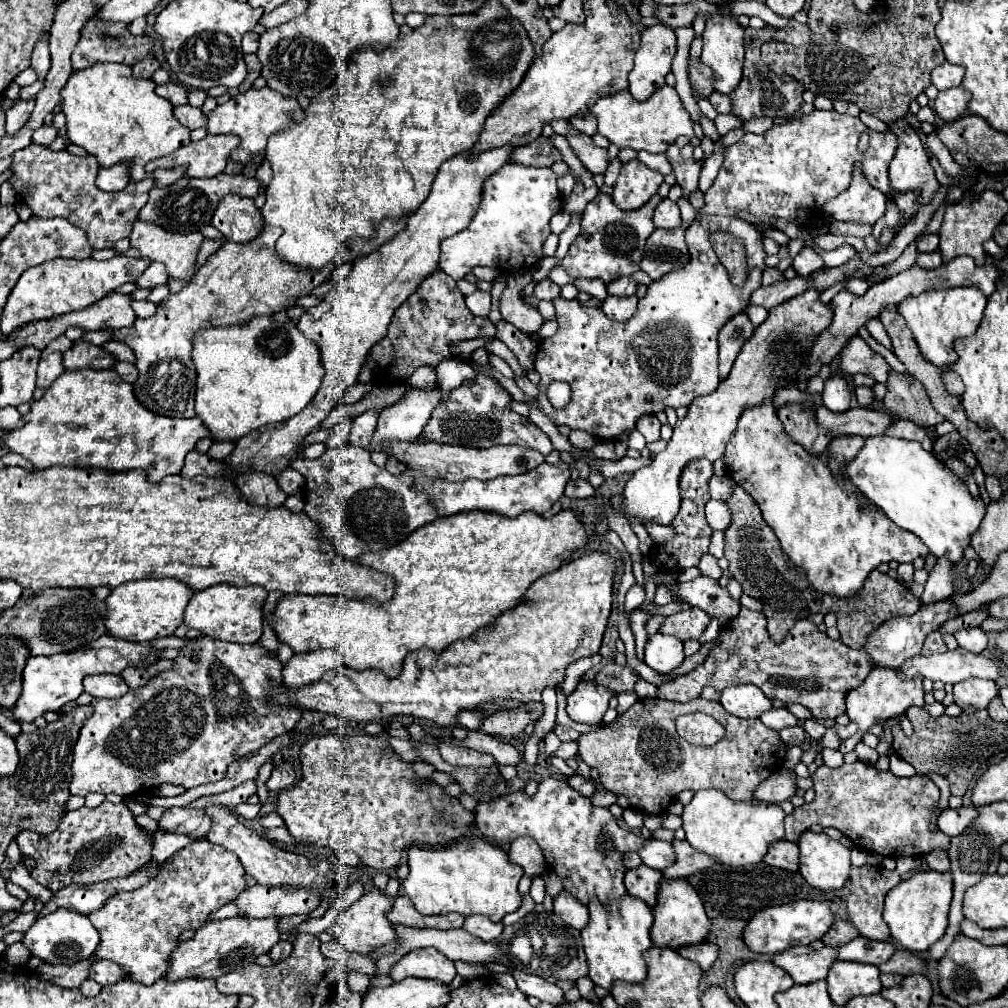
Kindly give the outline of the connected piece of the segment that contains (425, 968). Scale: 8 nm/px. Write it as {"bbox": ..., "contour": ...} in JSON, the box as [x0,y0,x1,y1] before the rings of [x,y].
{"bbox":[390,949,456,983],"contour":[[[414,949],[392,967],[390,975],[394,981],[402,981],[406,977],[422,977],[450,983],[456,975],[456,969],[454,963],[446,959],[446,955],[442,955],[440,951]]]}

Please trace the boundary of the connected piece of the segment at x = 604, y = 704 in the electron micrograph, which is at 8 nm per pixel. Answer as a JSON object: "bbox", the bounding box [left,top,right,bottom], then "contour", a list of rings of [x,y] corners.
{"bbox":[568,681,614,725],"contour":[[[590,681],[578,683],[576,691],[568,695],[568,715],[576,723],[586,723],[586,725],[598,725],[602,723],[602,717],[608,709],[608,699],[614,693],[610,689],[600,685],[592,685]]]}

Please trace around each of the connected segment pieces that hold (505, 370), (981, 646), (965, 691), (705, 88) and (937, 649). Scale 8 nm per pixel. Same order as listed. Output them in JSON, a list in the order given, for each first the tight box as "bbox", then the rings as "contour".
[{"bbox":[489,353,514,379],"contour":[[[489,353],[489,362],[491,366],[502,373],[504,377],[508,377],[508,379],[512,379],[512,377],[514,377],[514,371],[510,369],[510,365],[508,365],[508,363],[506,363],[503,359],[492,353]]]},{"bbox":[954,627,988,653],"contour":[[[976,627],[976,629],[962,629],[962,631],[956,631],[954,633],[958,645],[966,651],[972,651],[972,653],[982,653],[986,649],[986,643],[988,643],[988,637],[986,633]]]},{"bbox":[954,679,998,711],"contour":[[[968,679],[954,685],[954,703],[962,711],[976,711],[986,709],[992,697],[998,693],[994,681],[986,679]]]},{"bbox":[690,63,714,97],"contour":[[[690,63],[690,83],[694,89],[698,89],[704,97],[708,97],[714,87],[712,87],[712,81],[710,81],[710,71],[700,63]]]},{"bbox":[922,631,946,655],"contour":[[[932,631],[926,641],[924,641],[924,647],[922,647],[922,655],[932,655],[932,653],[944,653],[946,651],[946,645],[942,641],[942,635],[938,631]]]}]

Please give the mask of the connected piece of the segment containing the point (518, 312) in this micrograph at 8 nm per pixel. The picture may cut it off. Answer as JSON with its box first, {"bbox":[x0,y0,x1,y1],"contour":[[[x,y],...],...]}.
{"bbox":[498,270,544,333],"contour":[[[529,270],[518,271],[518,273],[508,273],[506,277],[508,277],[506,289],[504,289],[504,293],[500,297],[500,305],[498,305],[504,321],[512,323],[520,331],[536,333],[540,329],[540,325],[544,323],[544,319],[520,295],[520,291],[533,280],[531,272]]]}

